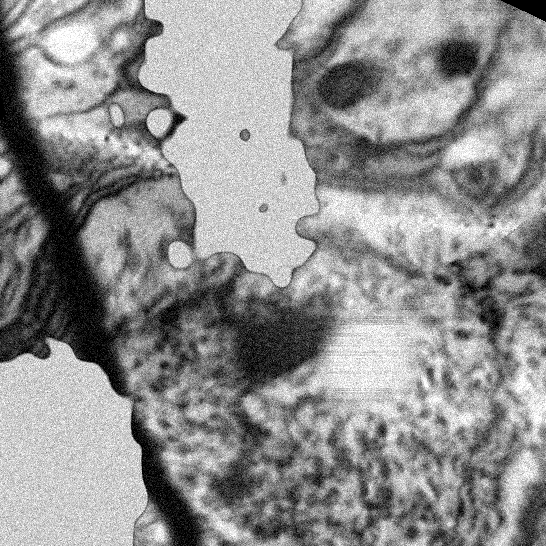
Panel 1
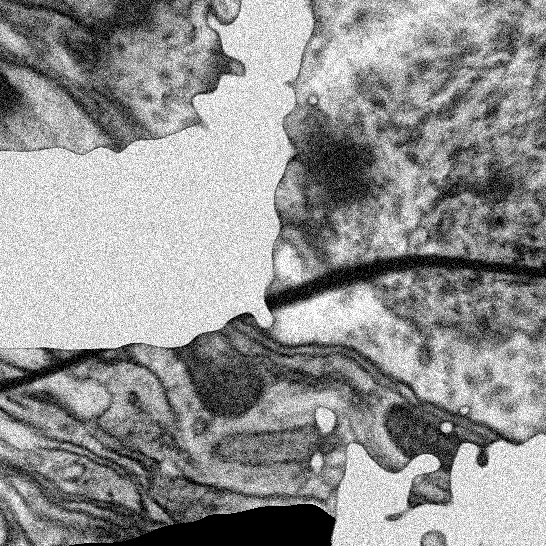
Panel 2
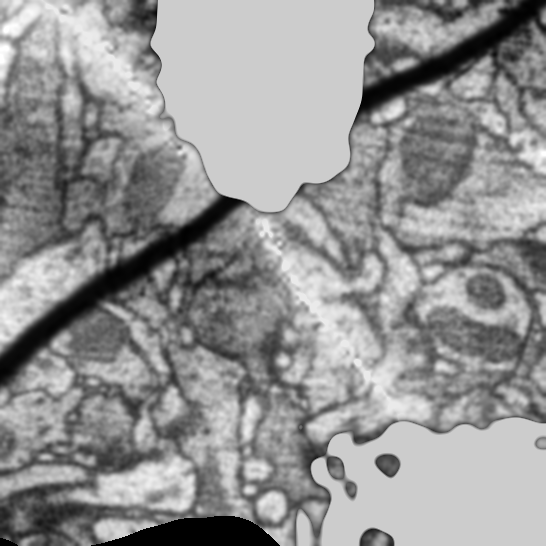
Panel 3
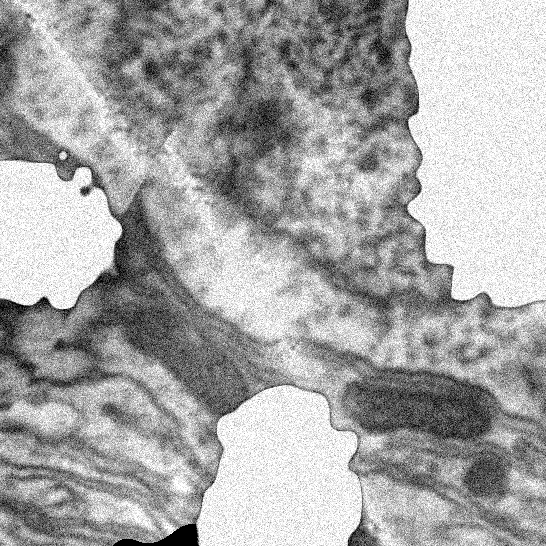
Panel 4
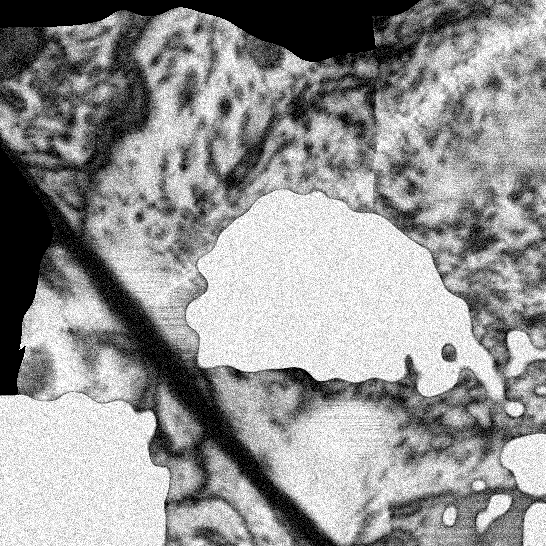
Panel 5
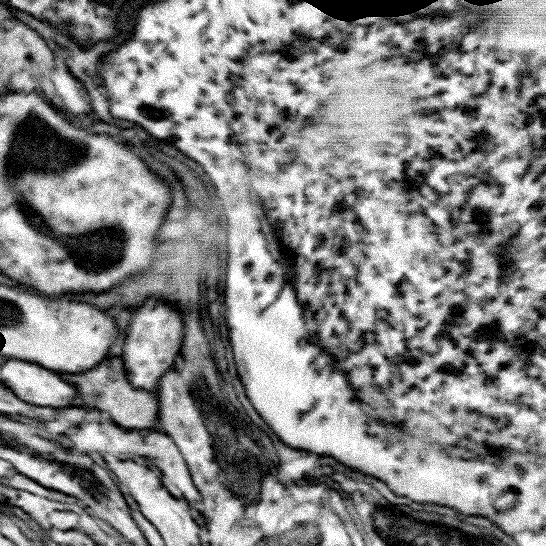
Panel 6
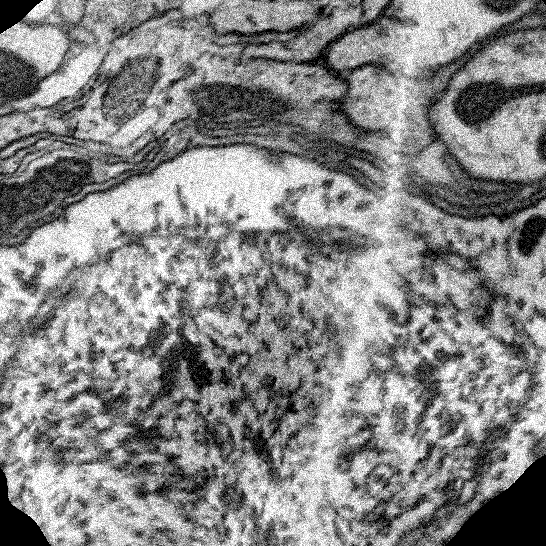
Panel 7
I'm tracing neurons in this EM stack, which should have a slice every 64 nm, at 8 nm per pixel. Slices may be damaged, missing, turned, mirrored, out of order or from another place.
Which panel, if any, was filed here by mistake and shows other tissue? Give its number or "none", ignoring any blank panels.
3

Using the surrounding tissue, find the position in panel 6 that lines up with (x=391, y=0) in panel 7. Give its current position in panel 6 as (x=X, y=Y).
(x=72, y=408)

